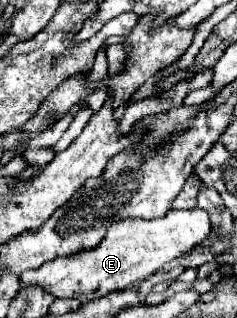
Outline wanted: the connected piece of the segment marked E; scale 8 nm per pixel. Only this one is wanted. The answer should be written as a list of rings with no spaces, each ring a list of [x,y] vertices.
[[[170,209],[166,217],[156,221],[126,219],[112,223],[98,247],[54,259],[38,267],[38,271],[26,271],[22,285],[42,285],[54,297],[70,297],[78,301],[90,301],[104,297],[114,289],[124,289],[132,283],[140,283],[146,277],[160,271],[172,259],[190,253],[202,245],[210,235],[210,213],[204,209]]]

